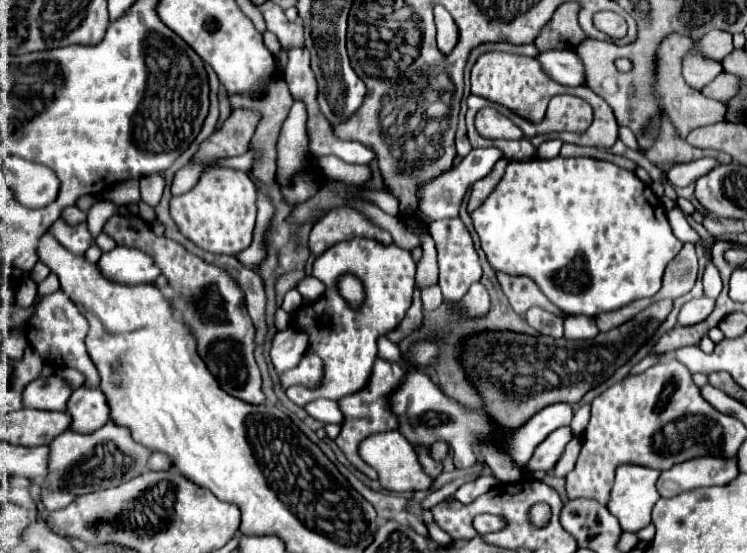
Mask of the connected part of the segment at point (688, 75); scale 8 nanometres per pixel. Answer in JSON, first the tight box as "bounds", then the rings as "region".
{"bounds":[682,53,722,91],"region":[[[694,53],[694,55],[688,55],[684,59],[682,73],[684,73],[684,81],[692,89],[698,89],[700,91],[704,85],[708,85],[710,81],[714,81],[722,73],[722,63],[704,59],[702,55]]]}

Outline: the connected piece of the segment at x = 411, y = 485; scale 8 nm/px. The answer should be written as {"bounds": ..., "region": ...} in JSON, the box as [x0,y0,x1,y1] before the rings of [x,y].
{"bounds":[360,431,434,493],"region":[[[386,431],[386,433],[376,433],[366,437],[360,443],[360,457],[378,471],[380,477],[380,485],[386,491],[394,491],[394,493],[406,493],[406,491],[428,491],[434,483],[434,479],[430,475],[424,473],[422,465],[418,463],[416,451],[414,447],[406,441],[406,437],[402,437],[398,431]]]}

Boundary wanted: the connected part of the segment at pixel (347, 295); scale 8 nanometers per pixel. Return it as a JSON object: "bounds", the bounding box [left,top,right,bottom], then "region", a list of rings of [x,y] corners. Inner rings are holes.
{"bounds":[336,273,366,309],"region":[[[352,273],[340,275],[338,281],[336,281],[336,287],[338,287],[338,293],[342,293],[342,297],[346,299],[346,303],[352,309],[360,309],[362,307],[366,295],[364,295],[364,285],[356,275],[352,275]]]}

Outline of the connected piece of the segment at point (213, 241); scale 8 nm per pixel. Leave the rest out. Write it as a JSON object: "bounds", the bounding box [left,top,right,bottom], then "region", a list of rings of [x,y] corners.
{"bounds":[170,167,256,255],"region":[[[206,167],[198,183],[184,195],[172,197],[170,215],[180,233],[198,247],[212,253],[234,255],[252,241],[256,223],[256,189],[248,173],[228,167]]]}

